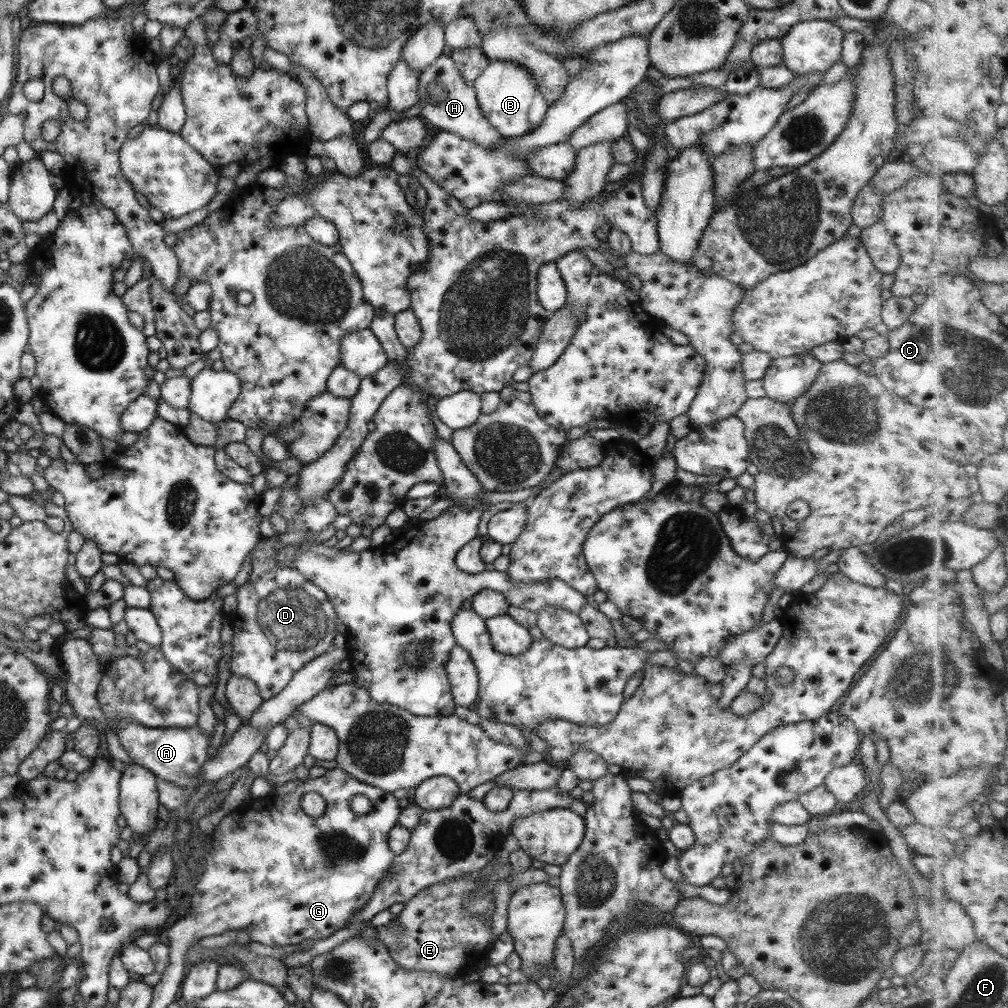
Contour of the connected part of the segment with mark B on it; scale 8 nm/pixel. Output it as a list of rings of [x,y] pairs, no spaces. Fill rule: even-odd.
[[[489,61],[483,73],[472,85],[483,118],[502,138],[523,136],[537,128],[543,121],[548,105],[536,86],[533,75],[517,63],[509,61]]]

